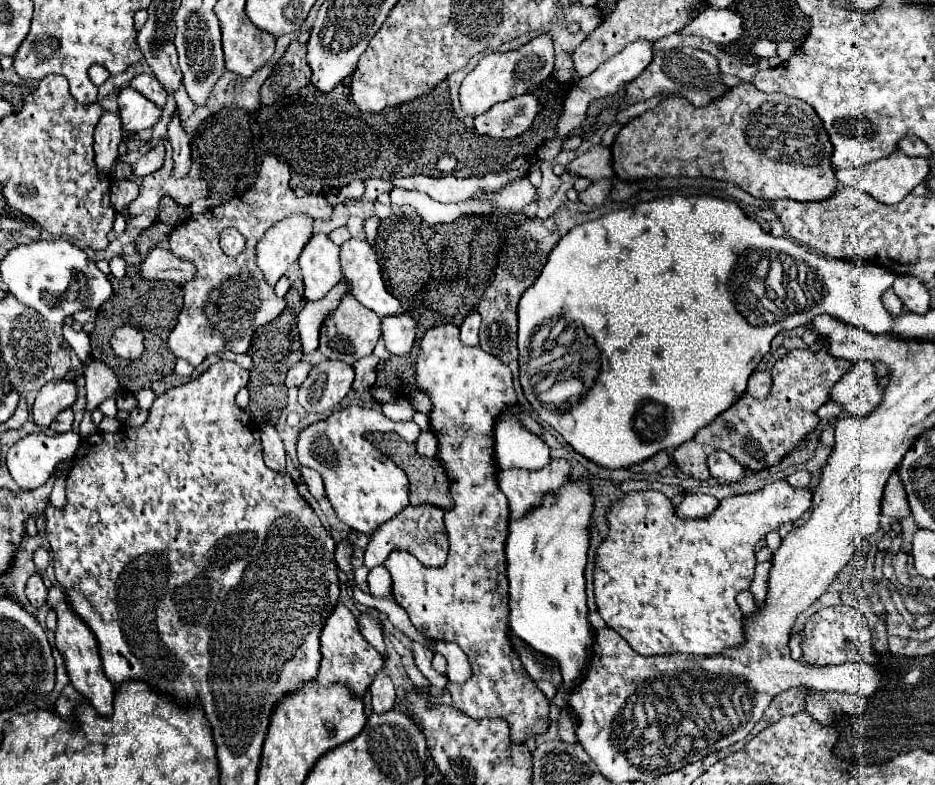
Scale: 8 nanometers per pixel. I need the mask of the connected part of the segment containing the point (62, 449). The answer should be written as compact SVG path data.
M75 432L53 434L53 436L47 436L47 434L29 434L29 436L25 436L23 440L15 442L9 448L9 452L7 452L7 468L9 468L11 476L15 478L15 482L19 484L21 490L35 490L43 482L47 482L47 478L55 470L57 462L71 460L75 456L79 444L81 444L81 436L75 434Z

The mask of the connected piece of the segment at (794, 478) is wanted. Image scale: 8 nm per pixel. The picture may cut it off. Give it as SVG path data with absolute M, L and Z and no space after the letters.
M799 470L799 472L791 474L791 476L787 476L785 480L787 480L789 486L795 486L795 488L807 488L807 486L809 486L809 480L811 480L811 474L809 474L807 470Z

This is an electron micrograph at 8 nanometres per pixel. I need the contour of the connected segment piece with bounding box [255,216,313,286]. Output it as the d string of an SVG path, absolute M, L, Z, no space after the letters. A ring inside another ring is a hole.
M303 216L283 218L267 230L263 240L257 244L255 262L271 286L275 286L285 270L299 258L311 234L313 226Z

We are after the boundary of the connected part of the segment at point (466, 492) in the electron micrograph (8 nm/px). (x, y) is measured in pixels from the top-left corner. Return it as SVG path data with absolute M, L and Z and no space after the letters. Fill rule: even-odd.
M441 324L441 326L435 326L435 328L429 328L425 332L425 336L421 338L421 344L419 344L419 356L415 360L415 380L417 380L417 386L427 392L431 396L431 402L433 402L433 410L431 410L431 428L433 432L437 434L437 440L439 440L439 460L451 480L451 496L455 498L455 506L451 510L445 512L445 526L447 526L447 532L449 532L449 556L447 556L447 562L445 566L441 568L427 568L427 566L421 566L421 562L409 554L407 550L393 550L387 560L383 562L383 566L389 570L391 578L393 578L393 598L397 600L399 606L403 606L409 614L409 620L413 622L413 626L425 634L427 638L433 638L433 640L441 640L441 642L455 642L467 656L469 656L469 662L471 662L471 670L473 670L473 676L465 682L465 684L449 684L449 690L451 690L451 696L453 696L453 706L461 712L465 712L467 716L471 718L505 718L511 726L511 740L513 742L523 742L527 740L529 736L535 736L535 734L541 734L547 730L547 716L549 716L549 700L545 698L545 694L533 684L533 680L527 676L527 672L523 670L521 662L519 662L519 656L517 652L513 650L513 646L509 644L509 638L507 638L507 630L509 630L509 622L507 622L507 616L509 616L509 606L507 606L507 576L505 576L505 540L507 540L507 526L509 526L509 502L505 498L505 494L499 490L497 486L497 470L495 470L495 458L493 458L493 428L495 428L495 418L503 412L503 408L509 408L513 404L517 404L517 396L515 396L515 388L513 388L513 380L511 380L511 370L509 366L487 354L485 350L481 350L479 346L471 348L471 346L465 346L461 340L459 340L459 328L453 326L453 324Z

